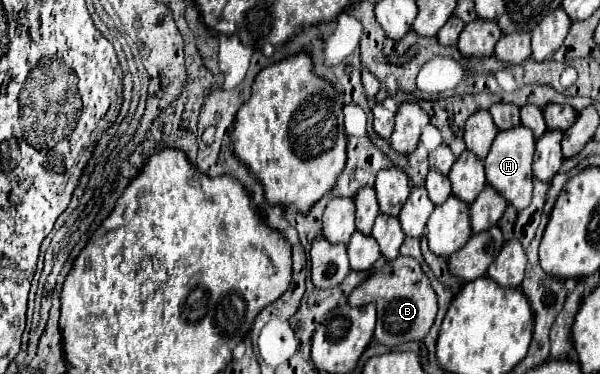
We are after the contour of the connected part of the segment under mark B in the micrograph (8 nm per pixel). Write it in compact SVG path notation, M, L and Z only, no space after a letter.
M398 257L394 261L386 261L384 267L370 275L362 285L358 285L350 297L348 303L352 307L360 307L366 303L376 303L378 307L378 321L374 337L378 343L394 347L408 341L420 341L432 327L436 319L436 293L430 287L428 277L424 275L420 263L414 257Z

